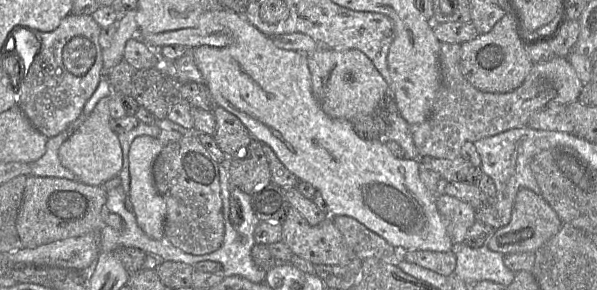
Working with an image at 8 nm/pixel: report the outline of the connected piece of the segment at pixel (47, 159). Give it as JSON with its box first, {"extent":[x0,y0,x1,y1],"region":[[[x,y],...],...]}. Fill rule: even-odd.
{"extent":[30,128,78,181],"region":[[[70,128],[59,135],[49,138],[45,154],[37,161],[30,164],[31,176],[56,177],[78,181],[78,178],[60,162],[58,151],[61,145],[70,137]]]}

